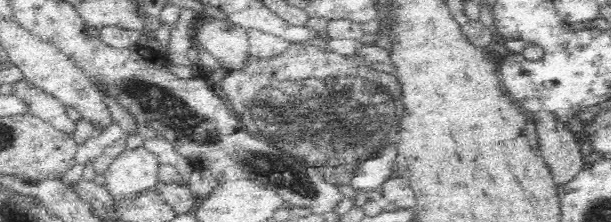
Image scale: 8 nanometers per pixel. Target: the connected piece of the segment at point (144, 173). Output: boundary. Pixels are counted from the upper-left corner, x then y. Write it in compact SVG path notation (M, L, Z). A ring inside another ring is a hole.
M143 146L132 150L127 148L107 168L103 185L115 202L134 198L158 184L159 165L158 158Z

